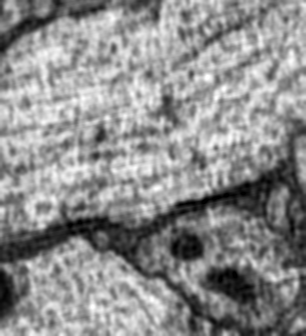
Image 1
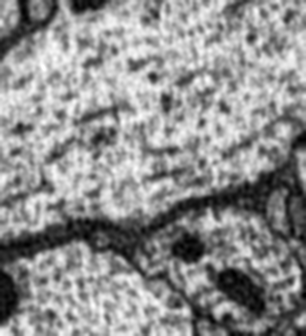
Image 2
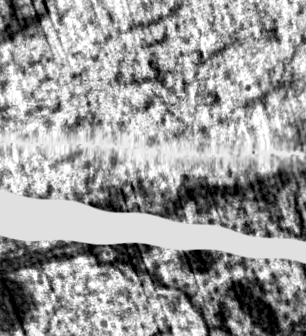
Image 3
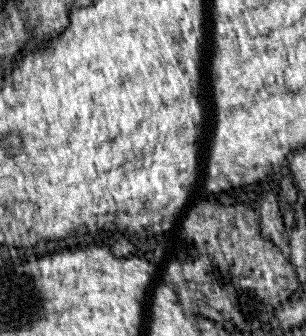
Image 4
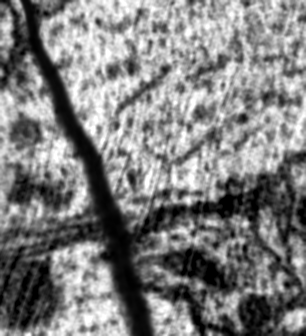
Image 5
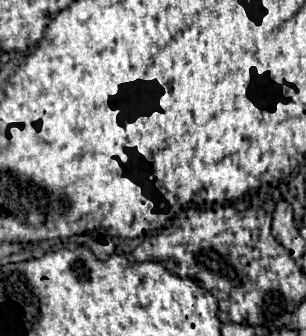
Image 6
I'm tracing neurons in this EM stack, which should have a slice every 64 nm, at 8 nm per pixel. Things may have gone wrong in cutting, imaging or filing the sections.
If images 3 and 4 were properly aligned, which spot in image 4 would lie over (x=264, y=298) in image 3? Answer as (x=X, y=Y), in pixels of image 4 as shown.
(x=242, y=284)

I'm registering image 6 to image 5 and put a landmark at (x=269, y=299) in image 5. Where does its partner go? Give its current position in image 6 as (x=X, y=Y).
(x=283, y=294)

